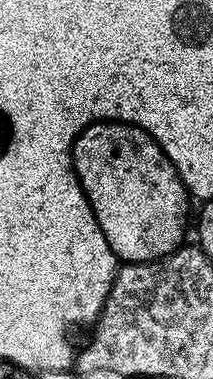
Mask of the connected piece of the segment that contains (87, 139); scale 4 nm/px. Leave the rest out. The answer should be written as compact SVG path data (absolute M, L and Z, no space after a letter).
M116 120L91 123L73 142L73 166L74 171L77 173L78 182L82 186L82 190L93 209L95 220L99 220L99 228L103 228L103 236L107 236L107 244L111 244L113 255L115 255L118 260L125 264L131 262L160 262L164 260L167 255L173 254L181 249L183 243L186 241L185 225L187 225L188 222L190 225L191 222L191 210L189 214L191 195L181 182L179 172L175 172L175 164L171 164L171 160L167 160L163 148L159 148L157 141L147 132L143 132L140 125L132 122L118 122Z

